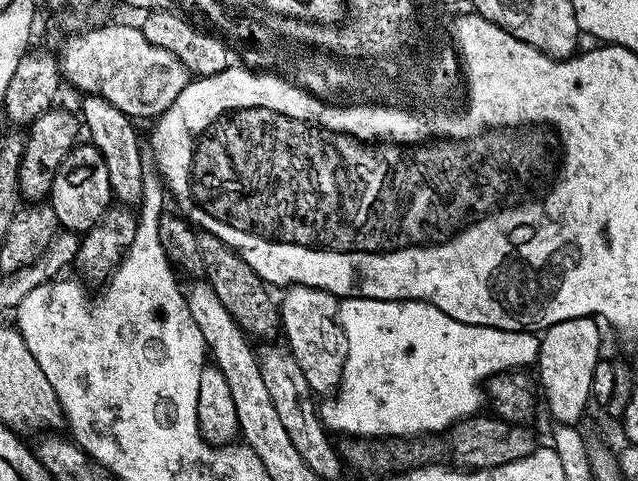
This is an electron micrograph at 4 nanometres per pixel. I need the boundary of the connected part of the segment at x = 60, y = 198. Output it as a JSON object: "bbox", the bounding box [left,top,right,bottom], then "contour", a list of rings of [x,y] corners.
{"bbox":[48,143,112,235],"contour":[[[93,143],[75,144],[70,154],[60,163],[56,179],[52,179],[48,203],[56,211],[56,219],[63,230],[83,235],[96,227],[112,205],[108,183],[108,167],[104,167],[104,155]]]}

